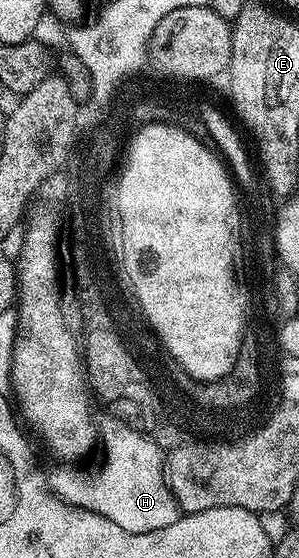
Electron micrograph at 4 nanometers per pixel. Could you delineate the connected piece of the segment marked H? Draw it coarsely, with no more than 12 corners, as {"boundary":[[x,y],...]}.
{"boundary":[[109,417],[104,464],[51,472],[65,503],[154,533],[182,514],[166,455]]}

